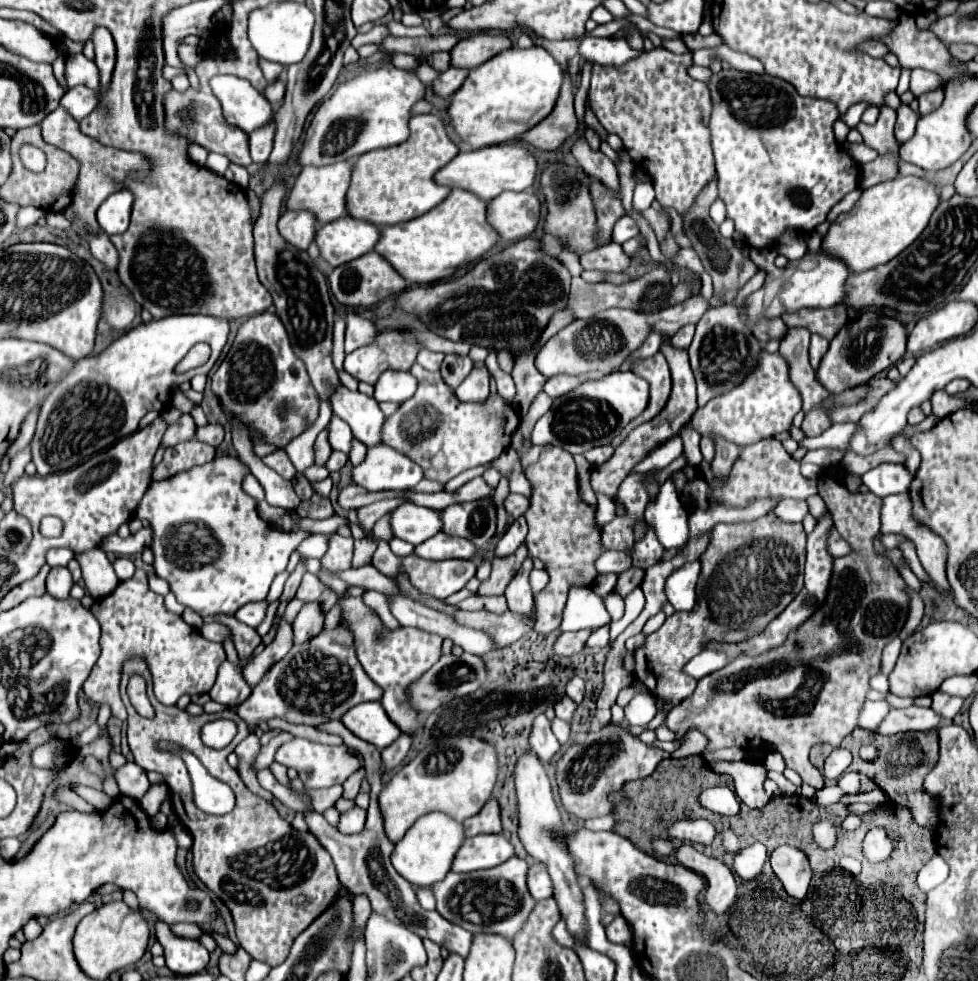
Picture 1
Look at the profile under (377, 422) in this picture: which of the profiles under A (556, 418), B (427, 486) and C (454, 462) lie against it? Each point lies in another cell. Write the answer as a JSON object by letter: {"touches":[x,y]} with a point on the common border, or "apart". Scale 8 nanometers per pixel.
{"A":"apart","B":"apart","C":{"touches":[383,428]}}

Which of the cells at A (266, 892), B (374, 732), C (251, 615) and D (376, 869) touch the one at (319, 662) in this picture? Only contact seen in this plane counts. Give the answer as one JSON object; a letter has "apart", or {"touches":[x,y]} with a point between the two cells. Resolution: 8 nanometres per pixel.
{"A":{"touches":[233,713]},"B":{"touches":[356,705]},"C":"apart","D":{"touches":[329,722]}}

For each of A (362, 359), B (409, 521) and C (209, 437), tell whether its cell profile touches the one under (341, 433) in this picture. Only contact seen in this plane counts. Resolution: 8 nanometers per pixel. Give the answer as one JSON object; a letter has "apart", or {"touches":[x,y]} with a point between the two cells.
{"A":"apart","B":"apart","C":"apart"}

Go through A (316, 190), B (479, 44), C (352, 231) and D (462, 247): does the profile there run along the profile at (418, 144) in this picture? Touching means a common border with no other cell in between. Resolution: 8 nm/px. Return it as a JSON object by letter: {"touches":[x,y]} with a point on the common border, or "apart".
{"A":{"touches":[350,187]},"B":"apart","C":{"touches":[364,219]},"D":{"touches":[418,215]}}

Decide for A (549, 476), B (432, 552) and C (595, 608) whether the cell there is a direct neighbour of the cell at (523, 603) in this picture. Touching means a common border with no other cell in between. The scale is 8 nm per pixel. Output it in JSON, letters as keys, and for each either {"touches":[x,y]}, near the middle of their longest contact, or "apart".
{"A":{"touches":[534,603]},"B":"apart","C":"apart"}

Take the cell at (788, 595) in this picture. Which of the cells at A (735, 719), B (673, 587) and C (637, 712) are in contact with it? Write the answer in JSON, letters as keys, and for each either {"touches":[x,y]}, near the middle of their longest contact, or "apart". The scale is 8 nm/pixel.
{"A":{"touches":[688,697]},"B":{"touches":[695,590]},"C":{"touches":[650,692]}}

